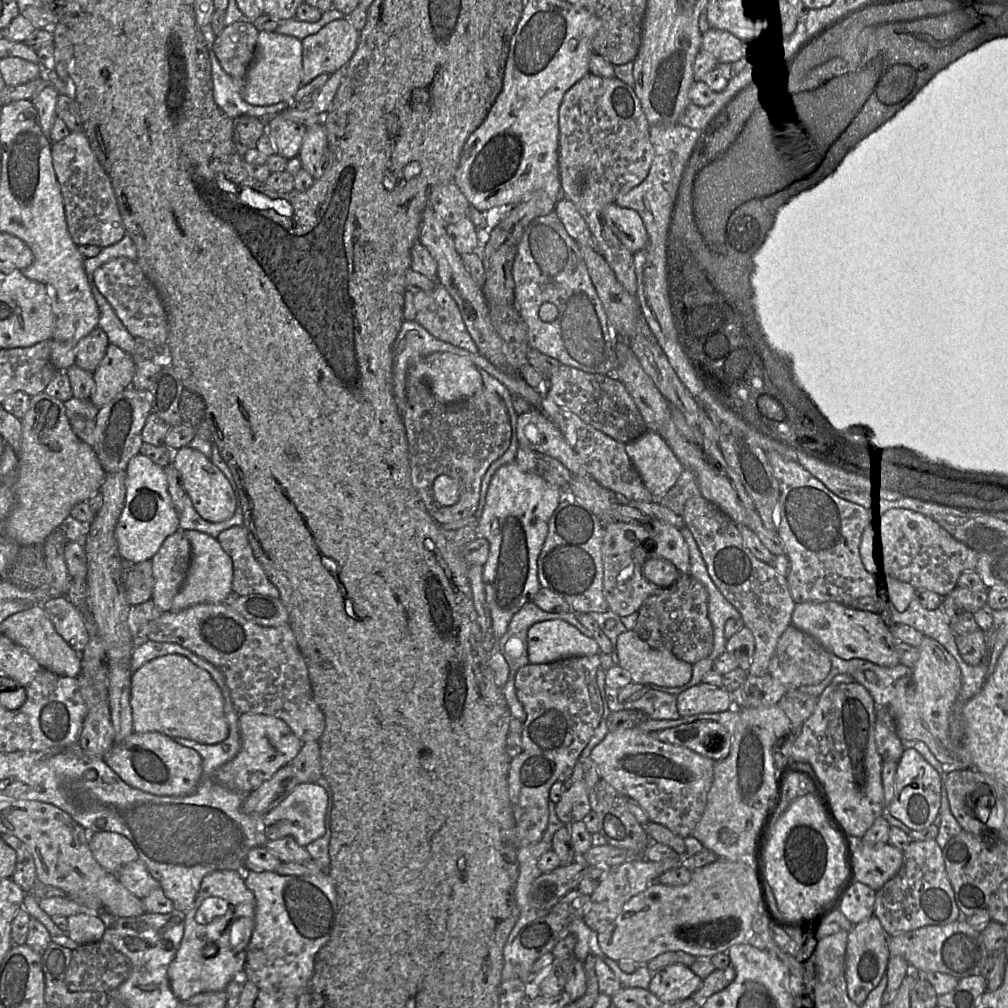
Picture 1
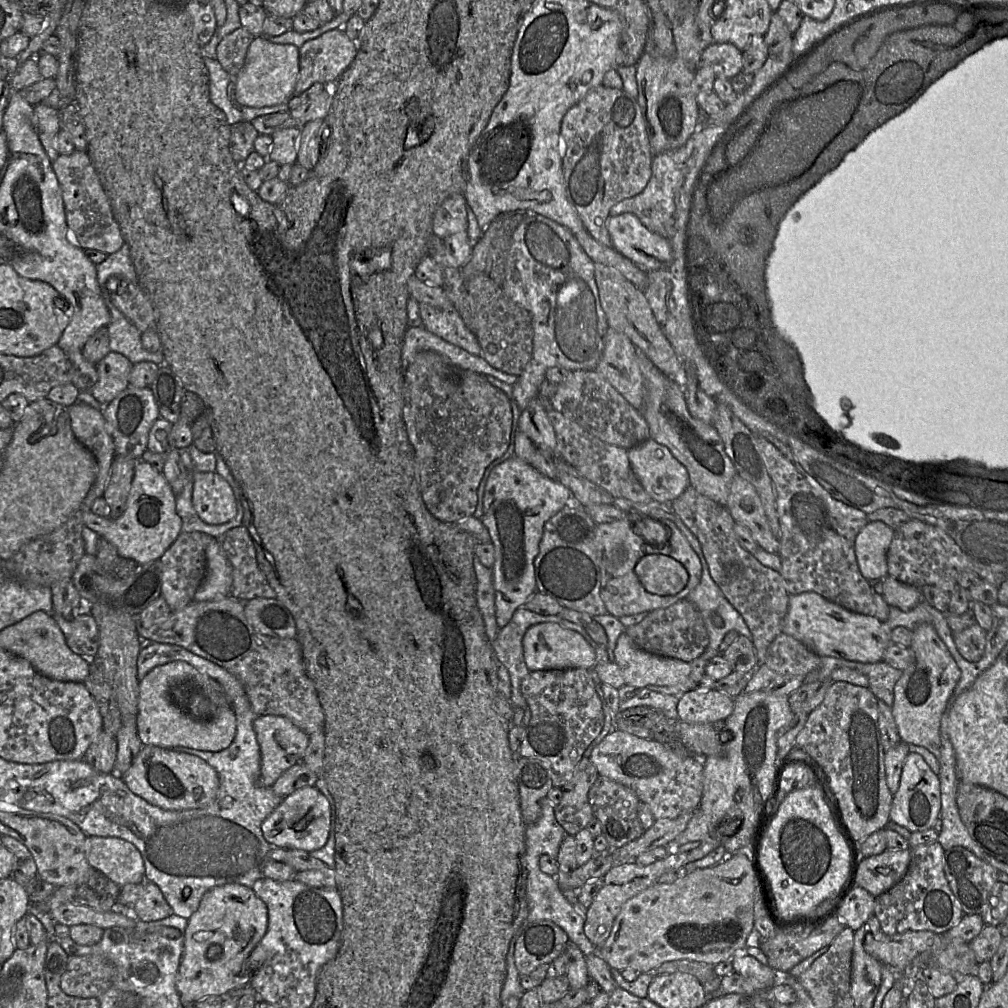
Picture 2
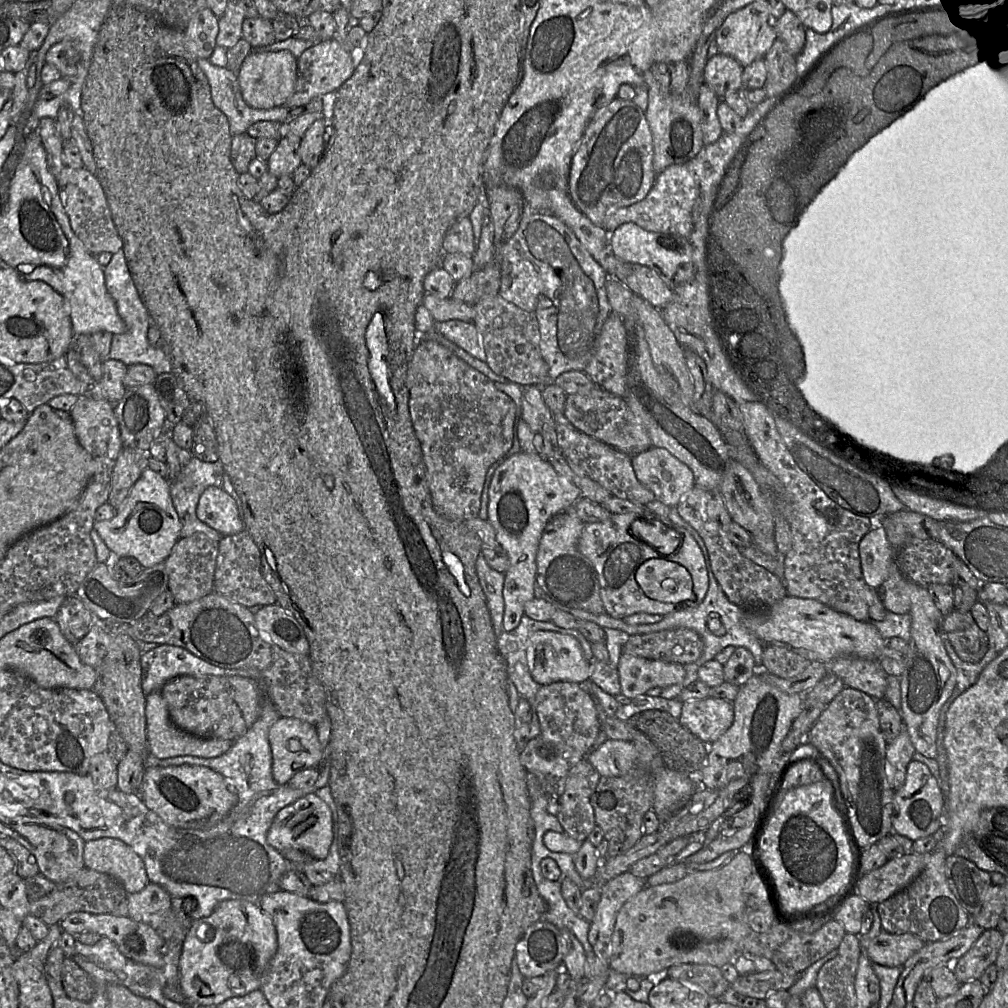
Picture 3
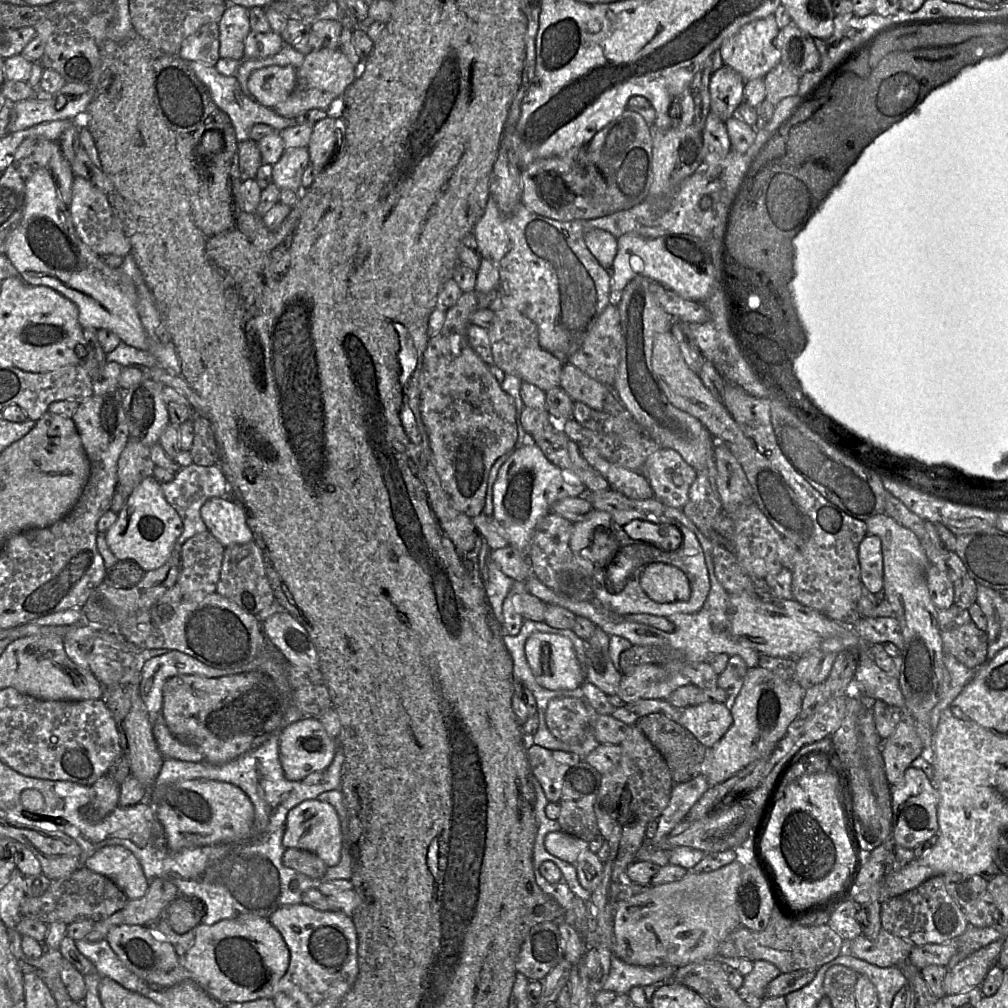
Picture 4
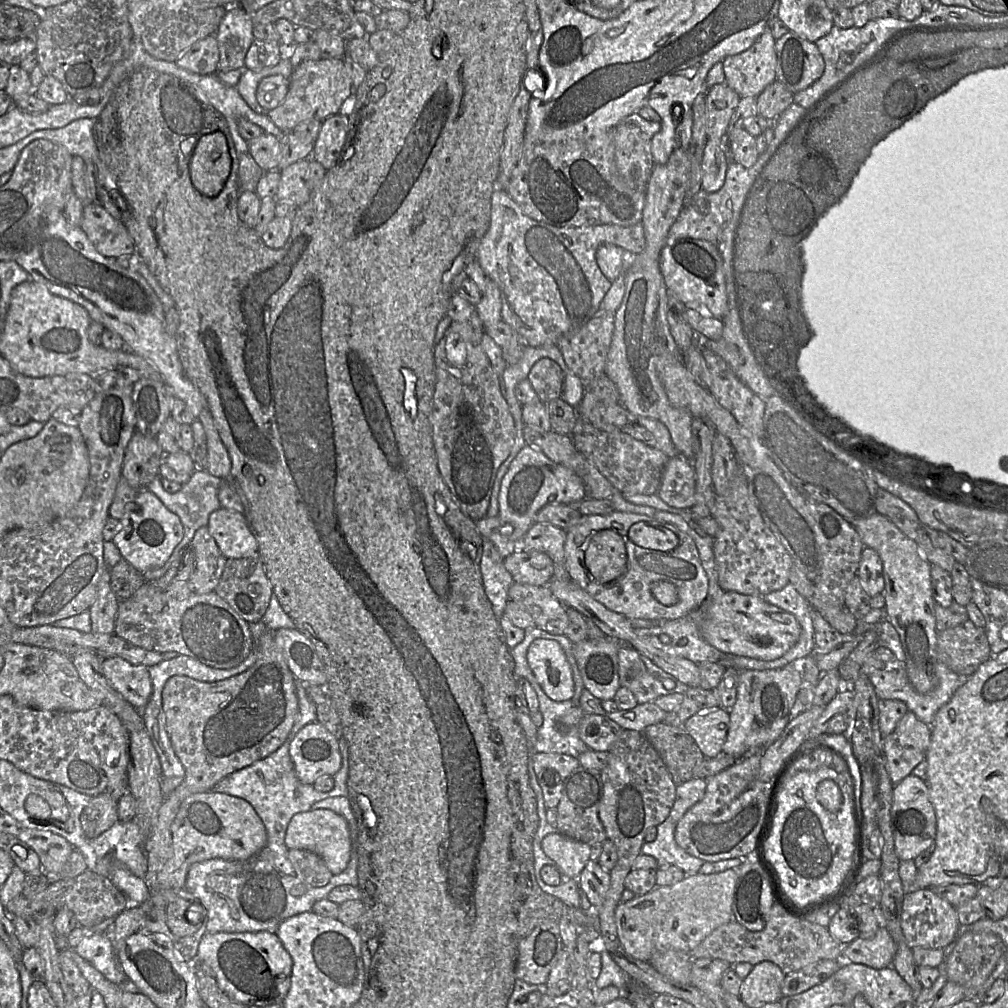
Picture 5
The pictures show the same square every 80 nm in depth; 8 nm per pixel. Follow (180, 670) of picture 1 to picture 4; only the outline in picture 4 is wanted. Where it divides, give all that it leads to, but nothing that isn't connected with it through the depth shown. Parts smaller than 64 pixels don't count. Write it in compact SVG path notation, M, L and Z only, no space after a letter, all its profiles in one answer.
M162 715L152 723L152 732L164 759L178 759L191 762L204 760L201 752L193 746L181 742L171 733Z

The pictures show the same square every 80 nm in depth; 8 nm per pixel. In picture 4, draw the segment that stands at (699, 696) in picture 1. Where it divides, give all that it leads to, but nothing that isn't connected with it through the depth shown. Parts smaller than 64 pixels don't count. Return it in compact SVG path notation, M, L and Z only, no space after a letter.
M705 702L681 710L678 721L710 749L733 723L730 703Z

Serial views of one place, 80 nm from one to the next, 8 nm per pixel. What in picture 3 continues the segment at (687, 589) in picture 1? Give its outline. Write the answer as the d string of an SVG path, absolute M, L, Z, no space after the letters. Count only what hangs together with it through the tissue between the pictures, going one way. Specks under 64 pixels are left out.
M674 628L631 635L622 647L622 653L685 665L695 662L703 649L703 641L697 632L687 628Z

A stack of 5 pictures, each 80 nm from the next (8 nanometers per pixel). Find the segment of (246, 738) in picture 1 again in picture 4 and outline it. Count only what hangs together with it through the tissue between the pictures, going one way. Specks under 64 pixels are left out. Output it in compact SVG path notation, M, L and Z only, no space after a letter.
M303 717L279 731L279 756L285 777L290 781L299 781L316 771L324 771L332 763L337 740L332 739L318 719Z

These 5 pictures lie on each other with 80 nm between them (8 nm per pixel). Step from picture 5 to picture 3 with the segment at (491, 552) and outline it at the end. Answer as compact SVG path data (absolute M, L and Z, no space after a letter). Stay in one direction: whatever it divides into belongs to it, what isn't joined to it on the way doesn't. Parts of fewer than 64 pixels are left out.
M481 553L476 560L476 573L485 595L494 632L498 637L504 631L503 586L505 574L492 569Z

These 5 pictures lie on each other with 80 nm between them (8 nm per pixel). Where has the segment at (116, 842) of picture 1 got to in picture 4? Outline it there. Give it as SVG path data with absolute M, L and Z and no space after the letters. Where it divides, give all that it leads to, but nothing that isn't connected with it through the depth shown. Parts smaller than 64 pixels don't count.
M121 845L98 849L84 860L84 867L111 879L130 900L142 898L149 888L139 861Z

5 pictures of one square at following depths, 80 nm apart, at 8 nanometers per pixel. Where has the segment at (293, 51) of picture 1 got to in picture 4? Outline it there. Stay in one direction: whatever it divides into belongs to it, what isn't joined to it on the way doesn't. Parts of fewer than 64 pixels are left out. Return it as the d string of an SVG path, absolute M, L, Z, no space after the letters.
M267 66L254 71L248 79L252 99L267 108L274 108L291 94L297 69L292 66Z

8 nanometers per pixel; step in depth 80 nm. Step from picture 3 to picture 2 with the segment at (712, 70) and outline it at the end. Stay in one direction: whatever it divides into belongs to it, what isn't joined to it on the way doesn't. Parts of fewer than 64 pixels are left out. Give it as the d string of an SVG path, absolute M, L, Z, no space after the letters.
M714 42L702 51L701 65L710 66L715 78L732 79L742 70L742 53L733 44Z

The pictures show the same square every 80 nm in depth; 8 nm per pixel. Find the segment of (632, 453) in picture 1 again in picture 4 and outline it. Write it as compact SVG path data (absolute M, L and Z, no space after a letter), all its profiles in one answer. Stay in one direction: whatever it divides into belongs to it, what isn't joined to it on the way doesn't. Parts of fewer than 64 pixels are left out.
M660 448L650 455L640 469L665 506L682 508L689 499L689 490L697 471L673 449Z

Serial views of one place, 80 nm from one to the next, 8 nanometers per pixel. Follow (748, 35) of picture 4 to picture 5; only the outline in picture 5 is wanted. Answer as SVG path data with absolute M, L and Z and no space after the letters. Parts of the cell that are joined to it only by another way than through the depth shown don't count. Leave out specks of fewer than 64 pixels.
M770 27L747 50L723 61L725 83L740 97L758 97L776 80L777 55Z

